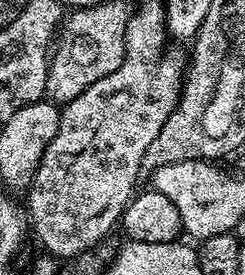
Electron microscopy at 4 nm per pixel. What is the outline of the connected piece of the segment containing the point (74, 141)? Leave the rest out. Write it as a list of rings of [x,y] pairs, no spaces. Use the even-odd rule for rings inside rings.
[[[129,16],[122,67],[106,75],[106,79],[98,79],[95,87],[82,91],[78,99],[61,108],[58,131],[54,139],[50,139],[32,187],[26,193],[31,228],[33,225],[40,232],[40,241],[49,249],[45,249],[49,254],[71,258],[74,251],[84,247],[79,245],[107,231],[108,225],[100,216],[108,213],[110,220],[119,222],[137,192],[136,180],[142,177],[142,155],[146,155],[146,147],[158,139],[158,131],[162,131],[166,119],[180,102],[186,72],[185,54],[183,57],[180,53],[164,53],[164,39],[165,21],[140,21],[140,17]],[[111,85],[124,85],[124,89],[104,89]]]

